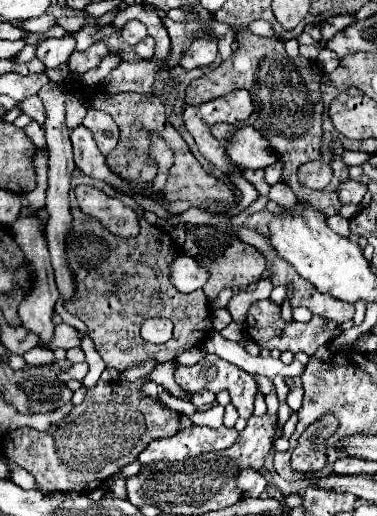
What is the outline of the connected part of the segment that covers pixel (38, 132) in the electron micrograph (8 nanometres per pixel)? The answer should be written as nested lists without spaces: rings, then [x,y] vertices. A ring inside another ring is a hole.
[[[30,122],[24,132],[30,136],[30,140],[36,144],[36,148],[44,148],[46,142],[44,142],[44,126],[42,124],[36,124],[36,122]]]

